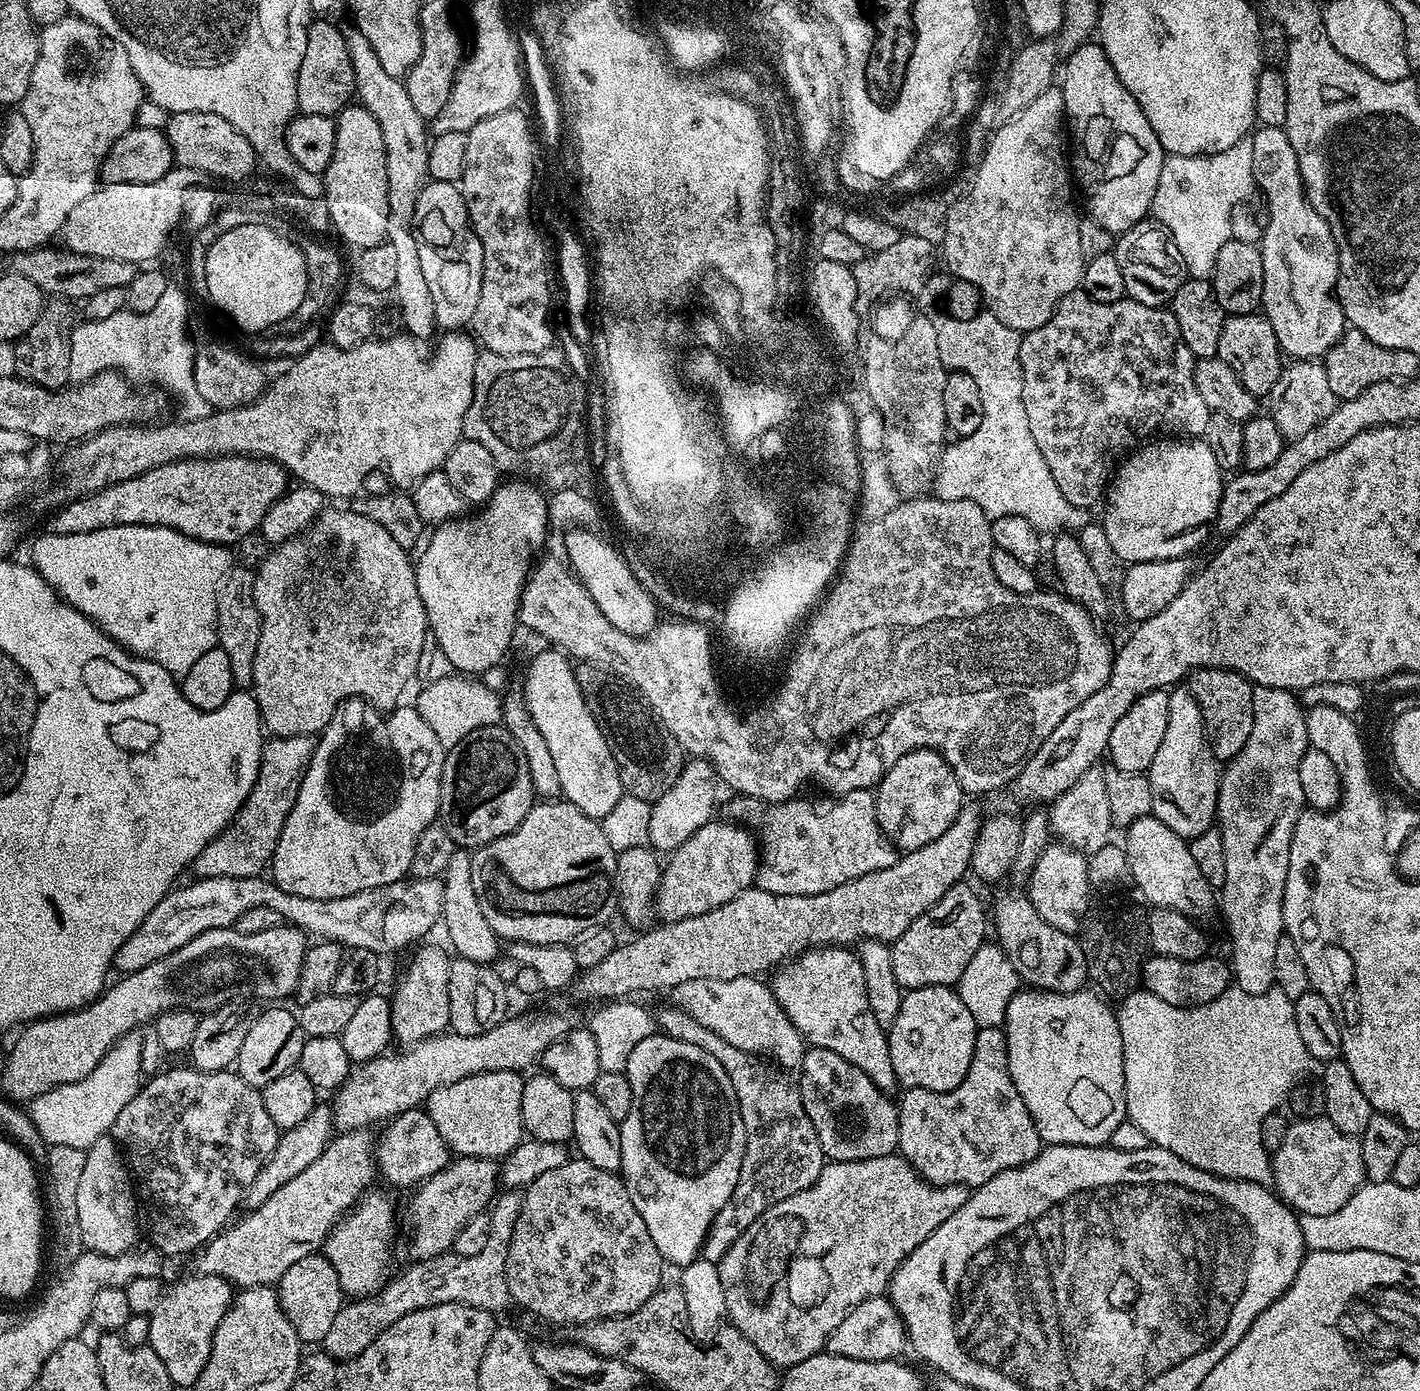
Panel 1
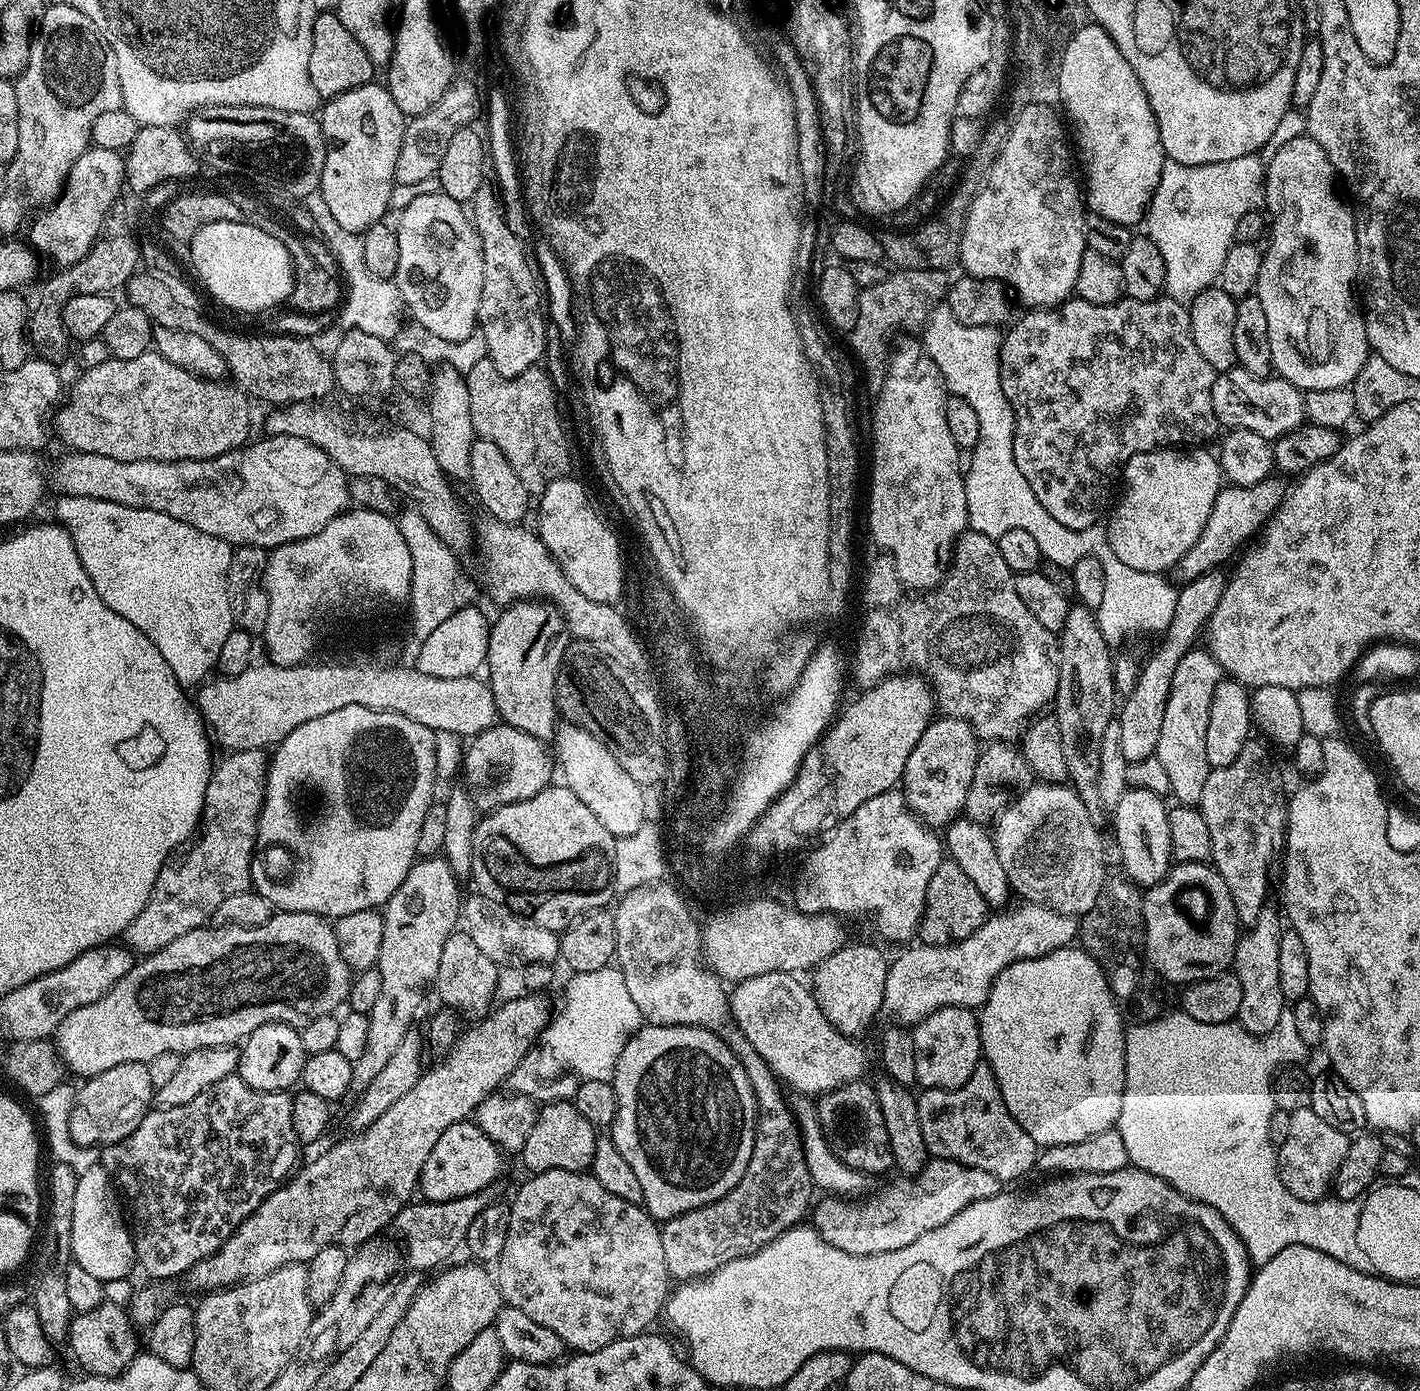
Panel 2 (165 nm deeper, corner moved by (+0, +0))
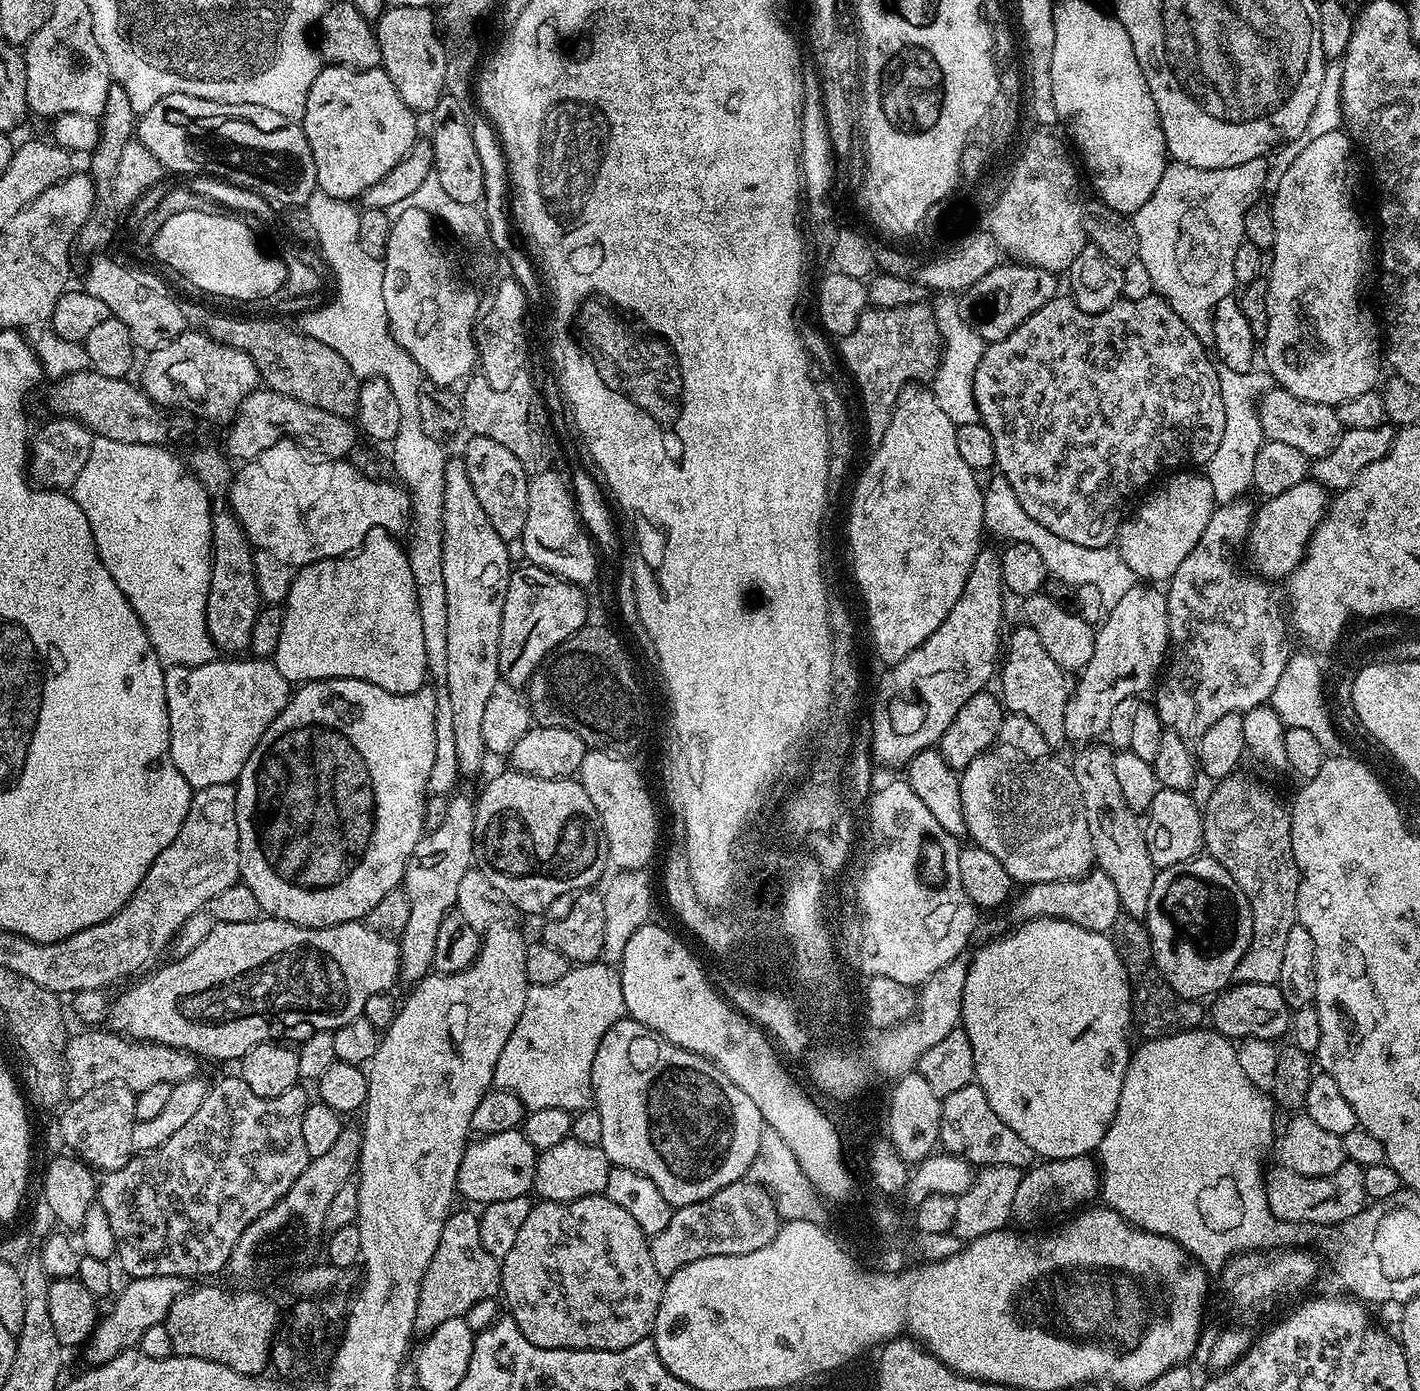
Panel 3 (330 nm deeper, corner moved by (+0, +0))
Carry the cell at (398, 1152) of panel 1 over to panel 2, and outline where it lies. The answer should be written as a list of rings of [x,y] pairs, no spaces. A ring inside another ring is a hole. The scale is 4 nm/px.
[[[471,1119],[458,1122],[447,1128],[438,1138],[434,1150],[430,1150],[430,1158],[426,1158],[426,1166],[420,1171],[419,1195],[428,1202],[446,1202],[487,1192],[504,1168],[503,1158],[502,1149],[486,1138],[484,1131]]]

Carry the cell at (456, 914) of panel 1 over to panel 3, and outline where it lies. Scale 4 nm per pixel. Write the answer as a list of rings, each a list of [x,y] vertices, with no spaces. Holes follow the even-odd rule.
[[[449,459],[444,487],[444,541],[442,573],[446,584],[446,636],[444,646],[444,684],[448,687],[447,715],[452,716],[457,766],[460,776],[476,776],[484,768],[486,749],[482,738],[482,717],[486,702],[497,695],[500,675],[500,635],[502,606],[514,571],[508,557],[509,545],[490,526],[486,510],[478,503],[474,486],[466,474],[463,459]]]

